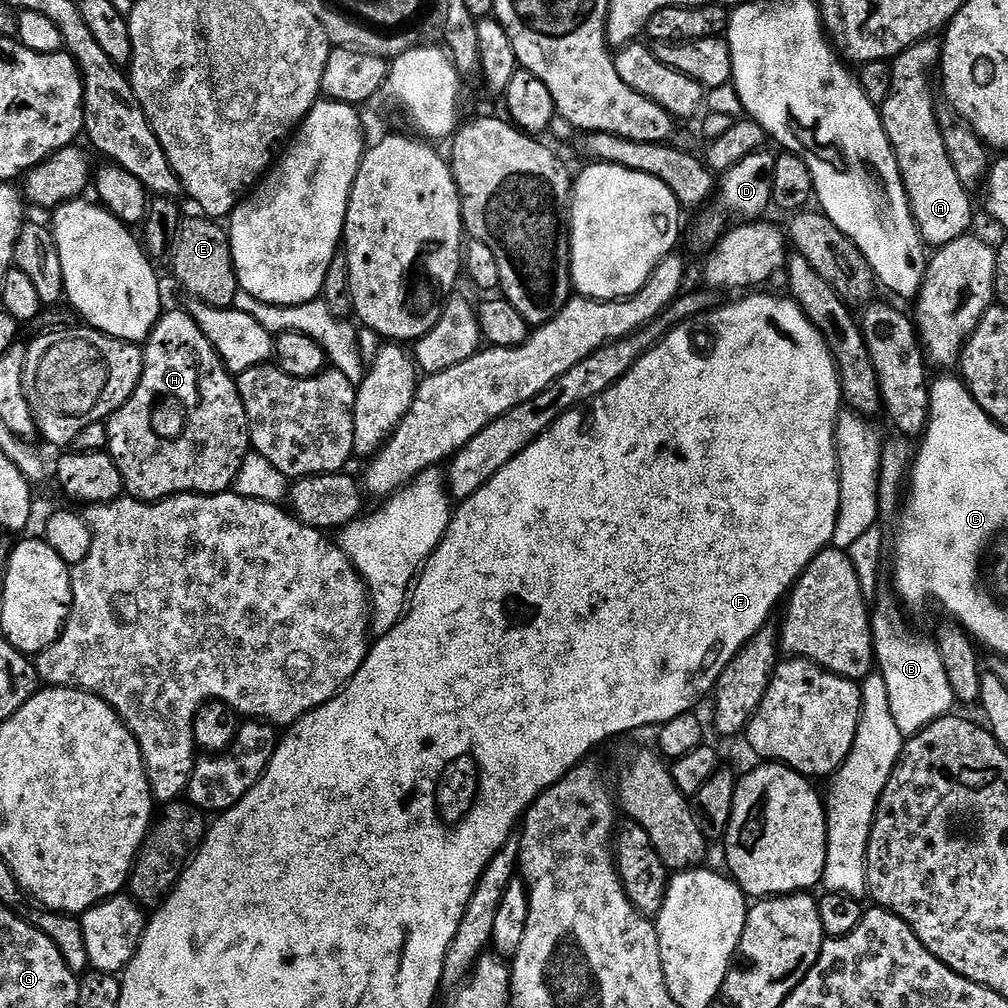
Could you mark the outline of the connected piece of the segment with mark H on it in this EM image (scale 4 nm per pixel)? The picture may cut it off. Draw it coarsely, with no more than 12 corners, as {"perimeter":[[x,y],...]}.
{"perimeter":[[165,311],[106,421],[133,500],[235,485],[250,451],[233,373]]}

